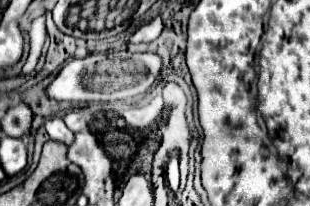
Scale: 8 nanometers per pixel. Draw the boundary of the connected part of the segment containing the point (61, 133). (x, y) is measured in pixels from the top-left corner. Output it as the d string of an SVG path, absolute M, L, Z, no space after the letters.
M57 115L57 117L51 117L45 121L45 129L49 133L51 139L55 141L61 141L65 145L71 145L73 143L73 131L65 125L65 121Z

